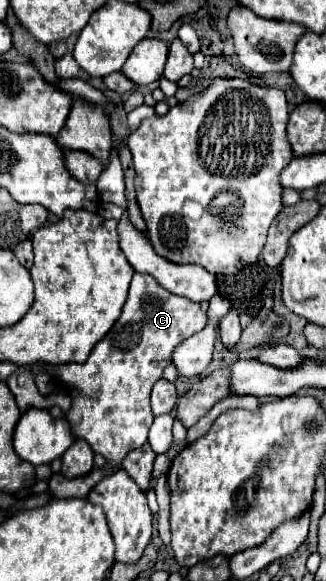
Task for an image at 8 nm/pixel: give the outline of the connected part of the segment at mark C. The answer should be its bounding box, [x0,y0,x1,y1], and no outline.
[27,273,207,463]

